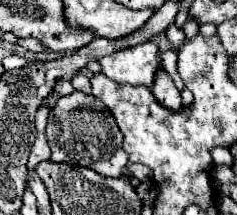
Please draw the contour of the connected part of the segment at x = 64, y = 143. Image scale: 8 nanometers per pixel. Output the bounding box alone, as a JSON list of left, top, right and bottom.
[45,91,129,177]

